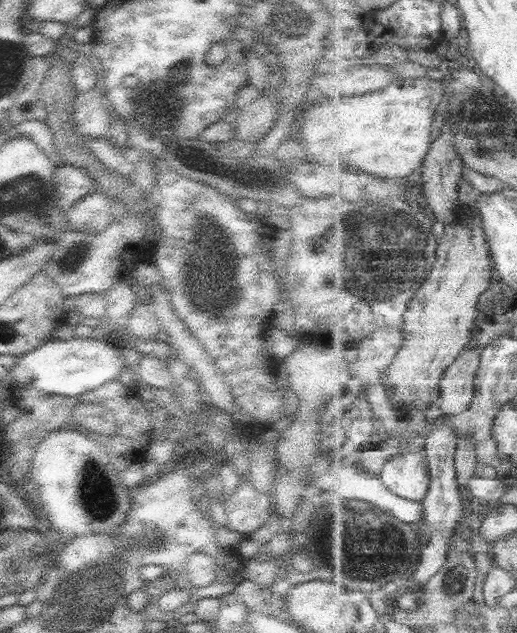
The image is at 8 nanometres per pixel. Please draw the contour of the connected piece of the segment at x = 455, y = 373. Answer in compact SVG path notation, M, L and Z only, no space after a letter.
M483 347L469 348L446 371L442 381L442 396L435 404L444 415L456 416L467 411L476 396L476 381L482 364Z

